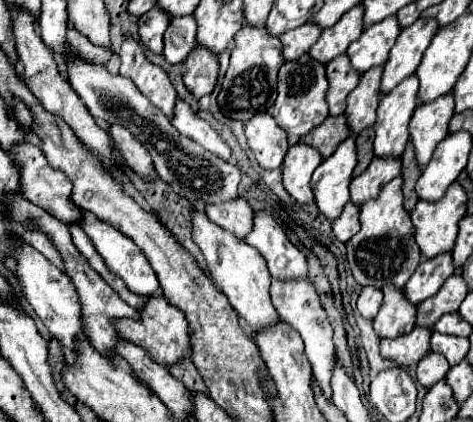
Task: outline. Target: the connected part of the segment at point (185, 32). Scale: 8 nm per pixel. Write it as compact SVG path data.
M181 16L173 18L167 32L165 32L165 50L163 56L171 64L179 64L187 58L187 54L195 48L197 22L193 16Z

